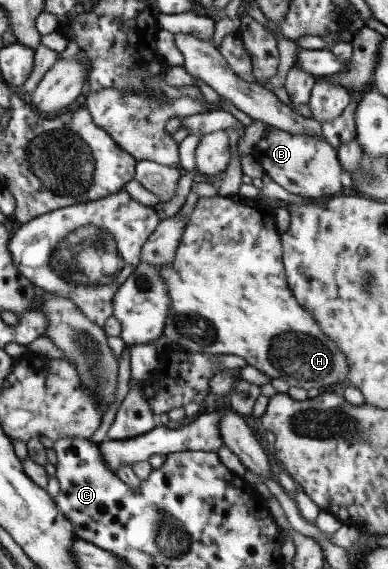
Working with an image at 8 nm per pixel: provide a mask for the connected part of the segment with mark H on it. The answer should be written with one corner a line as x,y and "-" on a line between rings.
219,195
198,197
190,216
190,222
187,224
183,234
181,245
177,250
175,263
161,265
161,275
165,277
165,283
169,287
169,297
172,298
172,312
163,335
173,339
181,348
192,350
195,353
211,355
233,354
233,356
239,356
239,358
243,358
247,362
247,365
253,366
253,368
270,377
270,379
279,378
285,380
289,387
301,388
307,391
309,388
319,390
320,388
333,388
333,386
338,386
341,389
342,386
348,384
346,381
349,367
347,367
345,355
337,349
337,345
333,344
331,339
325,337
325,334
319,329
312,315
295,301
293,293
291,293
287,286
282,263
280,233
277,232
274,224
274,210
271,207
260,200
238,195
232,198
221,197

